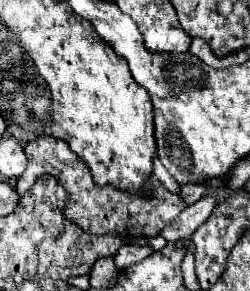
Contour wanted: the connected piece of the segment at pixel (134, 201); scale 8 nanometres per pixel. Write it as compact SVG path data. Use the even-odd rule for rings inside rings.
M39 137L31 143L25 145L25 155L27 155L27 169L17 181L17 193L23 197L27 189L35 183L37 177L41 175L53 175L67 191L67 207L63 207L63 215L79 225L81 229L87 229L87 233L95 235L119 235L125 239L135 239L135 237L155 237L161 233L165 225L169 225L185 207L187 203L183 197L169 193L155 177L151 177L147 187L153 191L153 199L145 199L141 195L131 195L123 193L111 185L107 187L97 187L91 179L91 173L75 153L71 153L69 145L65 141L53 139L53 137Z

